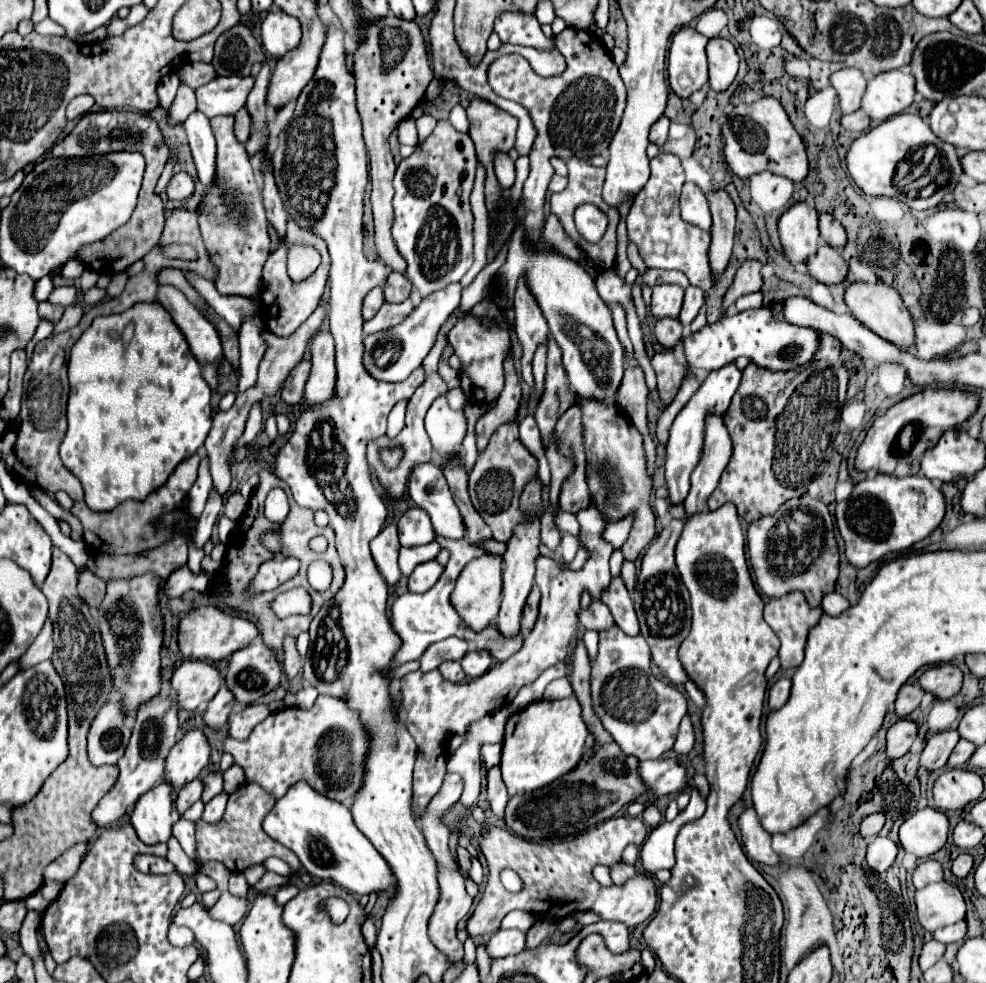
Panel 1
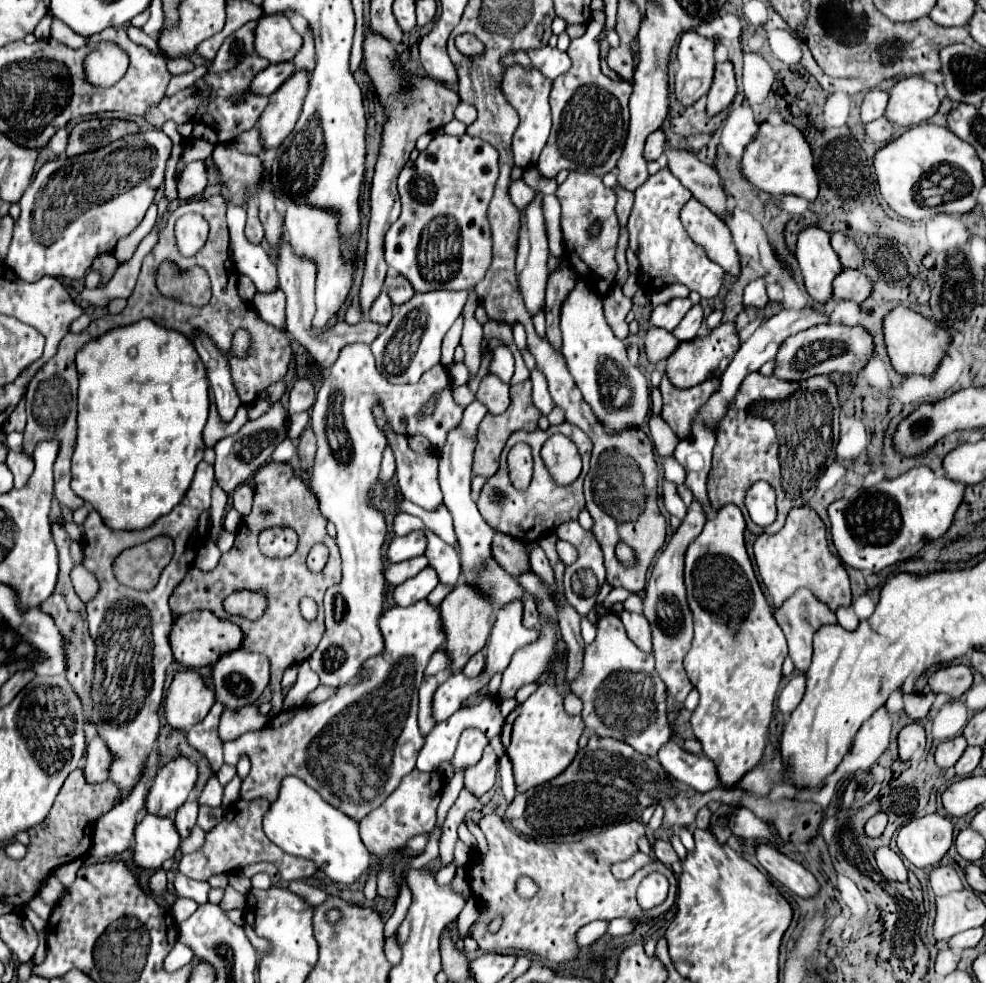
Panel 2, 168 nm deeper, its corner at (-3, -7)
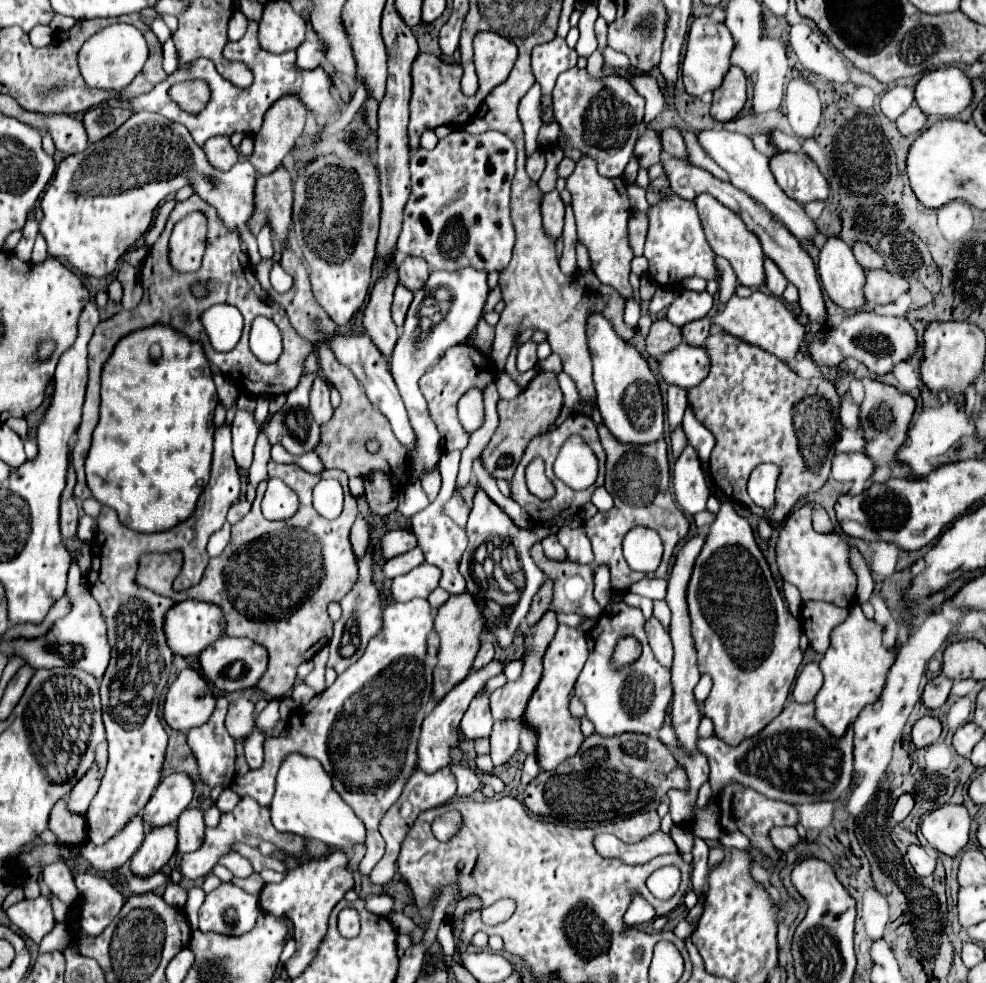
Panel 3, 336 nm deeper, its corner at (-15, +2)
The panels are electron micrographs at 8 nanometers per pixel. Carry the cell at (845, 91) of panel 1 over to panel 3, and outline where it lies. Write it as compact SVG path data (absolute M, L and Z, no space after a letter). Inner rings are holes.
M893 86L881 98L881 110L889 120L897 120L913 104L915 104L913 88L907 86Z

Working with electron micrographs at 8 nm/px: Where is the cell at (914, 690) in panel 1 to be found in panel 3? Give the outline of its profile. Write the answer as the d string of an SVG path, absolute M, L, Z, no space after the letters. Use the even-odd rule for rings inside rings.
M937 676L935 680L929 680L927 682L927 686L925 686L925 692L923 692L923 704L927 706L927 708L931 708L931 710L935 710L935 708L941 708L945 702L947 702L947 698L949 698L949 692L951 692L951 684L953 684L953 680L949 680L947 676Z

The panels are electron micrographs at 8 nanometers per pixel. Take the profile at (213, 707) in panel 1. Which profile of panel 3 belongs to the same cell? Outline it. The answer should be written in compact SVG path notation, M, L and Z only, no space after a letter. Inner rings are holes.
M219 698L209 722L187 732L187 744L195 756L195 762L199 768L199 778L209 788L215 788L215 786L229 788L235 780L235 740L229 736L229 732L225 730L225 724L223 724L225 714L227 714L227 704L229 704L227 698Z

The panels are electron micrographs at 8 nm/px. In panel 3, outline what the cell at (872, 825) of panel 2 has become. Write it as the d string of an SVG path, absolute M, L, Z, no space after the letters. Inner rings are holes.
M911 794L899 796L899 800L897 800L895 808L893 808L893 818L895 818L897 822L903 822L903 820L909 816L909 812L913 810L913 806L915 806L915 798L913 798Z

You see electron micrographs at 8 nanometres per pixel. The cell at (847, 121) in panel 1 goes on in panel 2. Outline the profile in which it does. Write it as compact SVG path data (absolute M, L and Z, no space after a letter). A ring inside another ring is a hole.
M879 117L879 119L875 119L875 121L871 121L871 123L865 125L865 137L869 141L877 143L877 145L887 143L889 137L893 135L893 131L895 131L895 127L885 117Z

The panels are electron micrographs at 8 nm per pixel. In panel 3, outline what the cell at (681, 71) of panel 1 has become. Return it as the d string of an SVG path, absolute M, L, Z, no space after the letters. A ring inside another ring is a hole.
M699 16L693 20L689 38L687 38L687 54L683 60L683 84L691 96L701 96L709 90L721 86L727 70L729 70L729 56L733 50L733 38L725 24L711 20L709 16Z

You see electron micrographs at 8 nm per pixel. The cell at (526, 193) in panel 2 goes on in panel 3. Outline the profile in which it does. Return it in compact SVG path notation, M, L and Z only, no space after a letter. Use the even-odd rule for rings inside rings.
M553 190L543 196L543 228L545 234L557 242L563 234L563 218L565 218L565 204L559 198L559 192Z

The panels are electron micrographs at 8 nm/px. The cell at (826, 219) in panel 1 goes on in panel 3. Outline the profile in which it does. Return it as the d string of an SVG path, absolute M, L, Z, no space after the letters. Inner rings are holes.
M857 242L853 246L853 254L865 270L881 270L883 268L883 258L865 242Z

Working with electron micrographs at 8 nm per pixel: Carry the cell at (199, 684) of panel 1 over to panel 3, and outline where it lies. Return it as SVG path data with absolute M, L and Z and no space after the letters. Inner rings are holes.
M183 670L177 680L169 686L165 704L163 704L163 720L179 732L187 732L205 724L215 708L215 696L207 680L197 670Z

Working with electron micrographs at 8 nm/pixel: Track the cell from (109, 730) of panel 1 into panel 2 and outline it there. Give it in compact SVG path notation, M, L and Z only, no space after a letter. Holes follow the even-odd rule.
M95 735L87 745L87 759L85 759L85 777L91 783L99 783L109 779L109 769L115 761L115 755L107 747L107 743Z

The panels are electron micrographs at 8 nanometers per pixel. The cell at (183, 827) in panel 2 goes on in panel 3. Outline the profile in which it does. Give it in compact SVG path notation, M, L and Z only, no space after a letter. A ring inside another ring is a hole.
M187 808L177 822L177 852L187 854L197 850L203 844L203 832L205 832L203 812Z

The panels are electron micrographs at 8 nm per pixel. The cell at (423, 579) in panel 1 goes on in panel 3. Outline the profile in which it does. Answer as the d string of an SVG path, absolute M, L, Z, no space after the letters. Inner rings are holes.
M423 562L411 572L397 576L391 584L391 596L395 602L409 602L413 598L427 598L439 584L441 570Z

